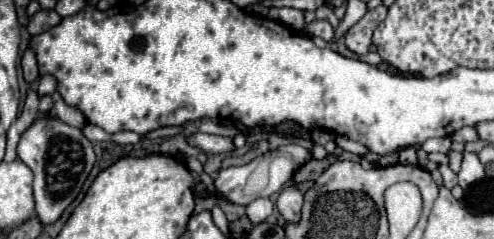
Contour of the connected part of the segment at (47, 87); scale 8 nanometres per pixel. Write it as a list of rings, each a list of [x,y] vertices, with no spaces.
[[[45,75],[41,77],[38,88],[37,94],[39,98],[42,98],[45,95],[52,95],[53,92],[56,91],[56,80],[51,75]]]

